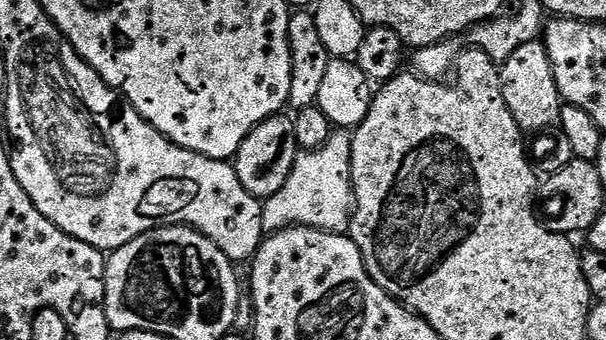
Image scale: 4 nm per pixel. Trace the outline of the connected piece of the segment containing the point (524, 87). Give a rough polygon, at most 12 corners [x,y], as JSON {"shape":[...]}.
{"shape":[[542,41],[501,64],[520,130],[558,123],[565,103]]}

